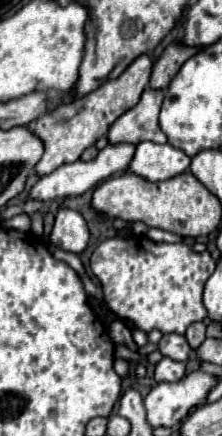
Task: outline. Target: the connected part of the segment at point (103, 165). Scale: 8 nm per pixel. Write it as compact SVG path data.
M118 143L118 145L108 145L104 147L96 159L92 161L74 161L74 163L64 163L62 167L54 169L52 173L44 175L38 179L38 183L28 191L28 199L42 199L42 201L52 201L56 197L72 197L72 195L82 195L86 193L88 189L92 189L96 183L116 175L116 173L122 173L130 159L134 155L134 145L130 143Z

